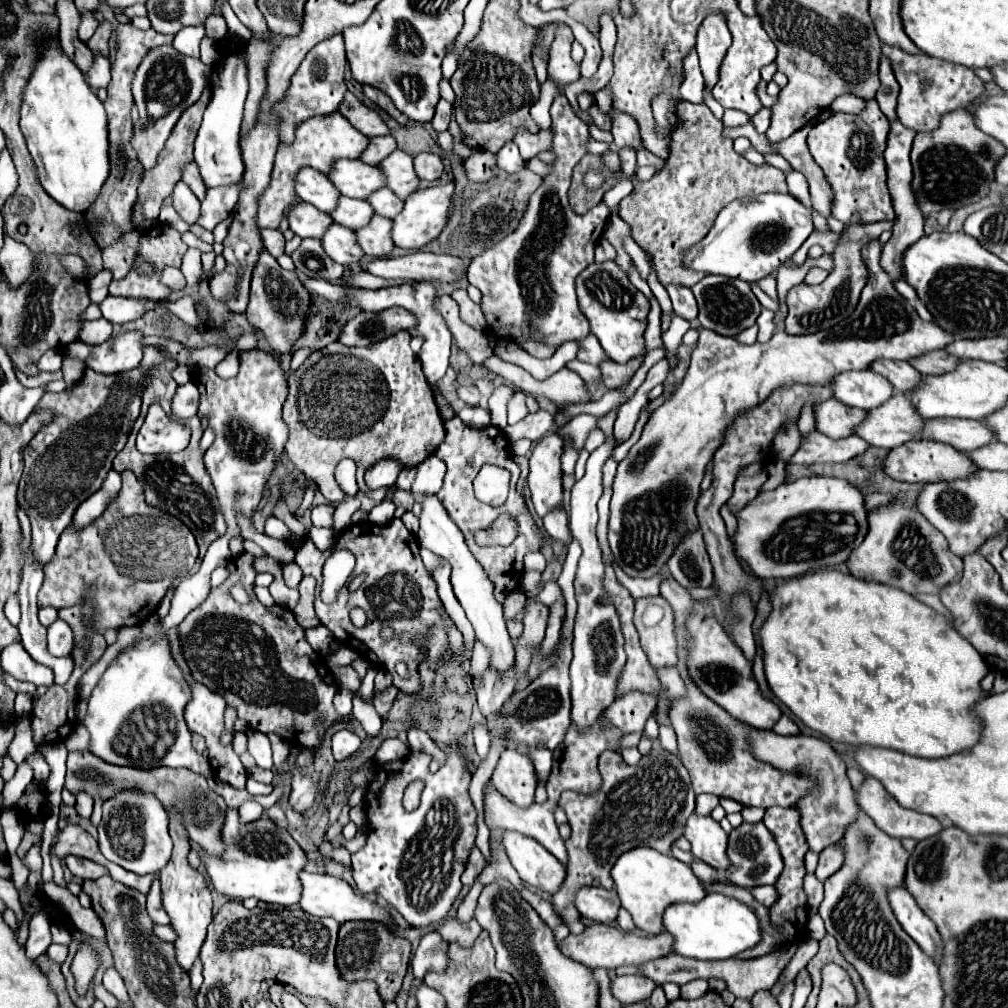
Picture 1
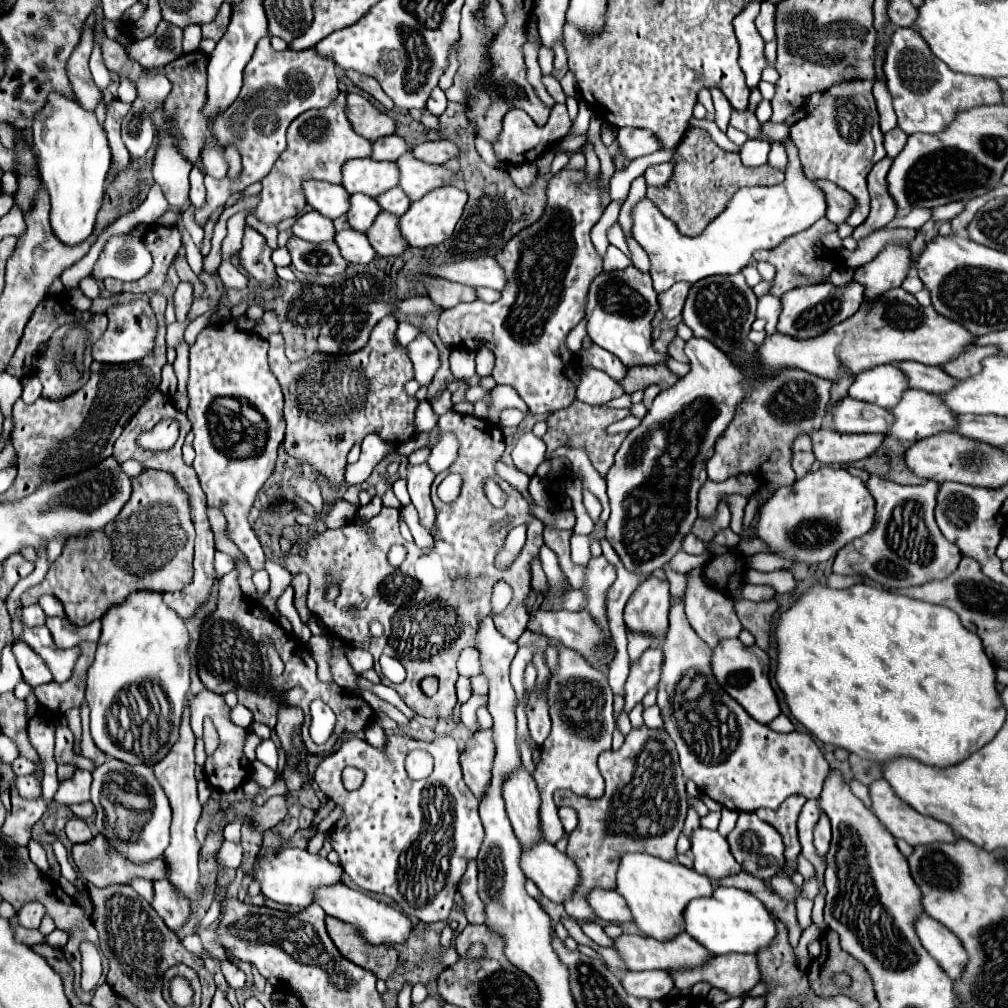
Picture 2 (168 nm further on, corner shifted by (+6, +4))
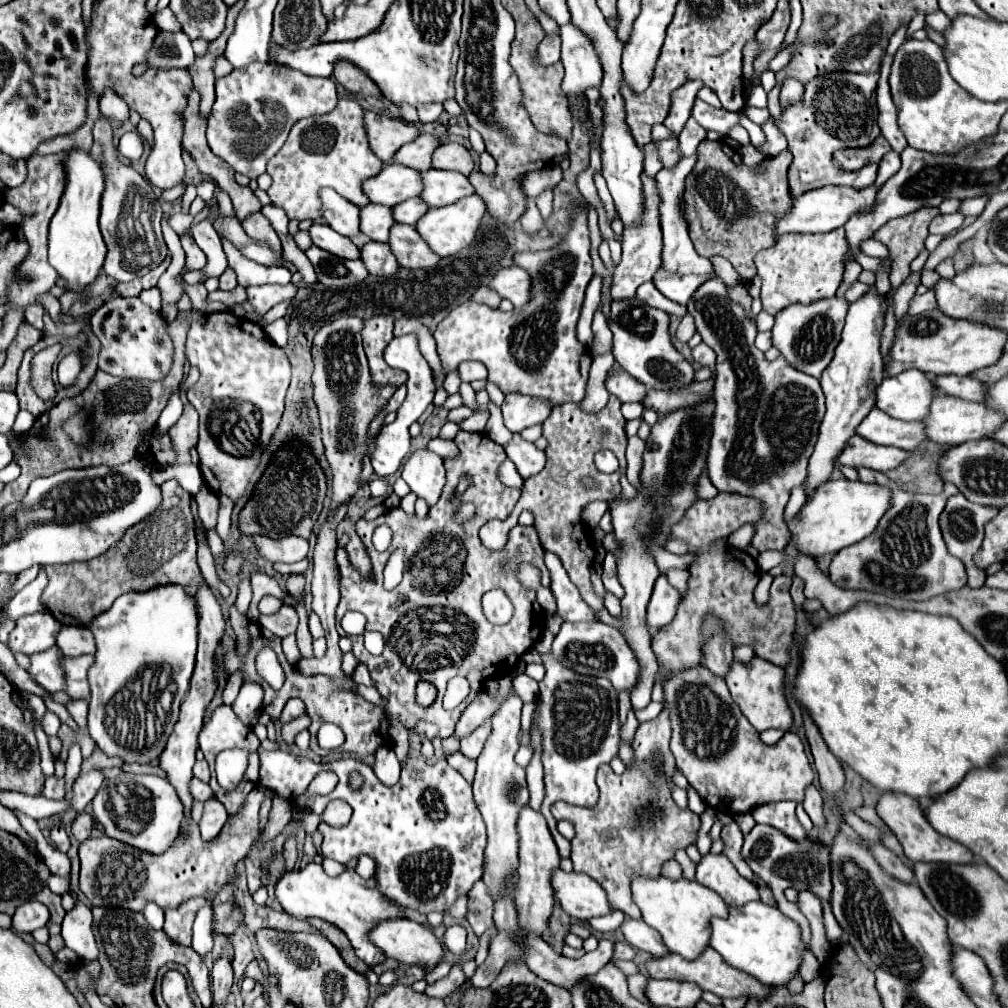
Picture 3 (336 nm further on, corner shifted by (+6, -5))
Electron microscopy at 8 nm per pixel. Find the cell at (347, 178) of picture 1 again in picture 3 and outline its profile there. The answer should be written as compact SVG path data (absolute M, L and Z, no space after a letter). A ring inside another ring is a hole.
M390 163L386 165L380 175L364 181L364 193L372 203L394 207L400 201L406 201L410 197L420 195L424 189L420 171Z

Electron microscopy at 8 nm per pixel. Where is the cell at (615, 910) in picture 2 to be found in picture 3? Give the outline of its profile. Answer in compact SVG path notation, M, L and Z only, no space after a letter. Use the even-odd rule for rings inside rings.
M626 919L622 923L622 933L632 947L650 953L650 957L664 957L664 953L670 953L662 943L660 933L656 933L656 929L646 925L642 919Z

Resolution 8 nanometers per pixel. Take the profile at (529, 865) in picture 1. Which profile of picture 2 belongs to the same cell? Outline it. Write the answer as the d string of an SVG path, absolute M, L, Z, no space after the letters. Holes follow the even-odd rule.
M536 842L522 848L520 868L552 902L564 902L578 884L578 868L554 844Z

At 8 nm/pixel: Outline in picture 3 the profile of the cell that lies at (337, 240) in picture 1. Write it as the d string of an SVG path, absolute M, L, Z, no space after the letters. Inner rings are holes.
M370 241L362 247L360 253L362 253L362 261L366 263L366 269L370 271L370 275L392 277L400 269L400 265L398 265L398 261L396 261L388 243Z

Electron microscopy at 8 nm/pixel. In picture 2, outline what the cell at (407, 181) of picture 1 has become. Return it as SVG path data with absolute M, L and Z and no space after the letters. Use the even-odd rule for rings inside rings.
M408 152L406 156L400 156L396 160L398 170L400 170L400 180L398 186L406 192L410 200L420 200L426 192L448 184L454 178L454 172L446 170L444 166L434 166L434 164L424 164Z

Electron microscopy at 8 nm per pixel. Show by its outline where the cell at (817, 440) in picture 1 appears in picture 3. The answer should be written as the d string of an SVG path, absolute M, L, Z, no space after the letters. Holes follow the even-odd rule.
M852 437L846 449L840 453L836 465L850 465L850 467L870 467L876 471L890 471L902 465L908 459L908 451L896 447L882 447L864 437Z

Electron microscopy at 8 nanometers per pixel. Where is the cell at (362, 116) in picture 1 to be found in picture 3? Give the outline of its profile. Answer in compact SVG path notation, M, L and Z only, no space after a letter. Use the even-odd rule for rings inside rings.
M366 111L364 121L368 127L370 147L384 163L388 163L402 145L414 141L420 135L420 129L414 123L386 117L376 111Z

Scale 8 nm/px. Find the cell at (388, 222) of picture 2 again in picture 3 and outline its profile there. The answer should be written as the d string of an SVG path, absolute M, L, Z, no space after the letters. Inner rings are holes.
M394 225L388 245L392 247L392 253L396 255L400 267L406 269L428 269L442 259L440 255L432 253L428 243L420 237L420 233L416 233L414 225Z

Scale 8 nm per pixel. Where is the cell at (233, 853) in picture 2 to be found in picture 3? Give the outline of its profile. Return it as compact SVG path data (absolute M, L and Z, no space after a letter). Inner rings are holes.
M202 907L194 921L194 939L190 945L200 957L208 955L214 947L214 933L212 933L212 911L210 907Z

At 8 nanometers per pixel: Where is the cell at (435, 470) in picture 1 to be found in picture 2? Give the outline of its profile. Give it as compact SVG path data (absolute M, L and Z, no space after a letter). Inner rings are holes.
M444 434L440 438L440 442L432 448L426 464L432 466L434 474L444 472L454 460L456 460L456 452L458 452L458 440L454 434Z

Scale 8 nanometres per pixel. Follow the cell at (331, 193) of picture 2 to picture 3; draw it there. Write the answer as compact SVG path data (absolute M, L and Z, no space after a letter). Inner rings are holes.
M322 189L320 197L324 205L324 219L334 231L346 237L360 235L360 209L356 205L352 205L332 189Z

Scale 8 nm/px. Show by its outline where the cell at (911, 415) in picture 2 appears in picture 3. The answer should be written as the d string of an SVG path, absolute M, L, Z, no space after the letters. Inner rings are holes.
M938 395L932 401L930 415L924 417L924 423L926 423L926 435L930 441L960 445L960 443L966 443L970 439L990 437L996 427L1004 425L1004 417L1000 417L1000 413L992 413L992 409L984 409L984 403L960 401L958 397Z

